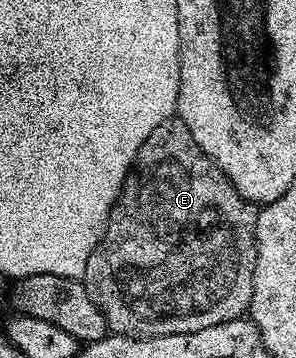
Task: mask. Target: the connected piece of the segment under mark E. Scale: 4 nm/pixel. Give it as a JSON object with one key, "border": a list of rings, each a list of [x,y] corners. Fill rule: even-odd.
{"border":[[[177,117],[161,121],[161,125],[157,125],[157,129],[153,129],[153,133],[149,133],[149,137],[145,137],[145,145],[141,145],[135,163],[131,166],[131,172],[128,173],[127,180],[123,182],[123,192],[119,194],[119,199],[111,209],[105,233],[97,245],[97,249],[93,249],[81,280],[87,287],[89,297],[93,297],[97,309],[101,309],[107,322],[108,332],[134,339],[152,339],[162,335],[197,333],[197,329],[205,329],[209,325],[221,325],[225,321],[244,318],[248,314],[253,297],[255,226],[258,216],[259,211],[256,204],[243,199],[241,193],[237,193],[233,181],[229,181],[229,177],[225,177],[221,168],[199,148],[197,141],[193,141],[193,133],[189,133],[185,121],[181,121]]]}

